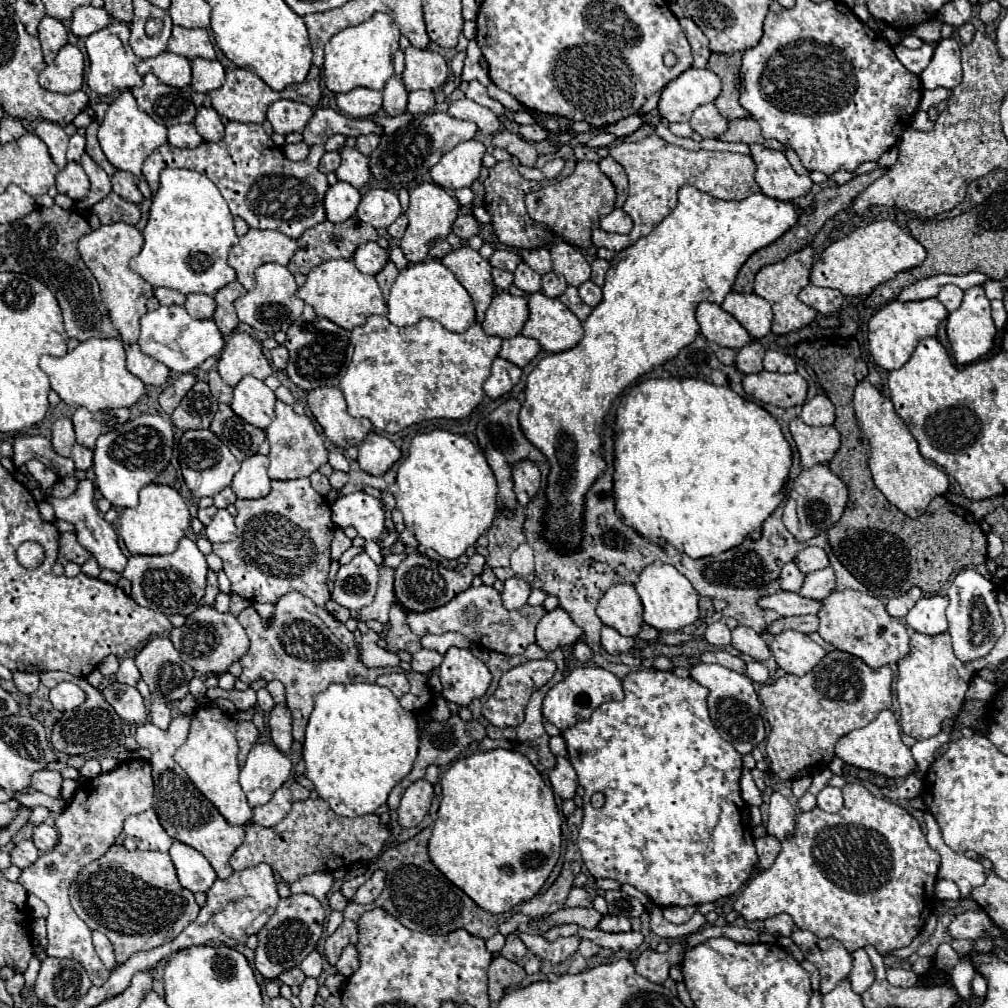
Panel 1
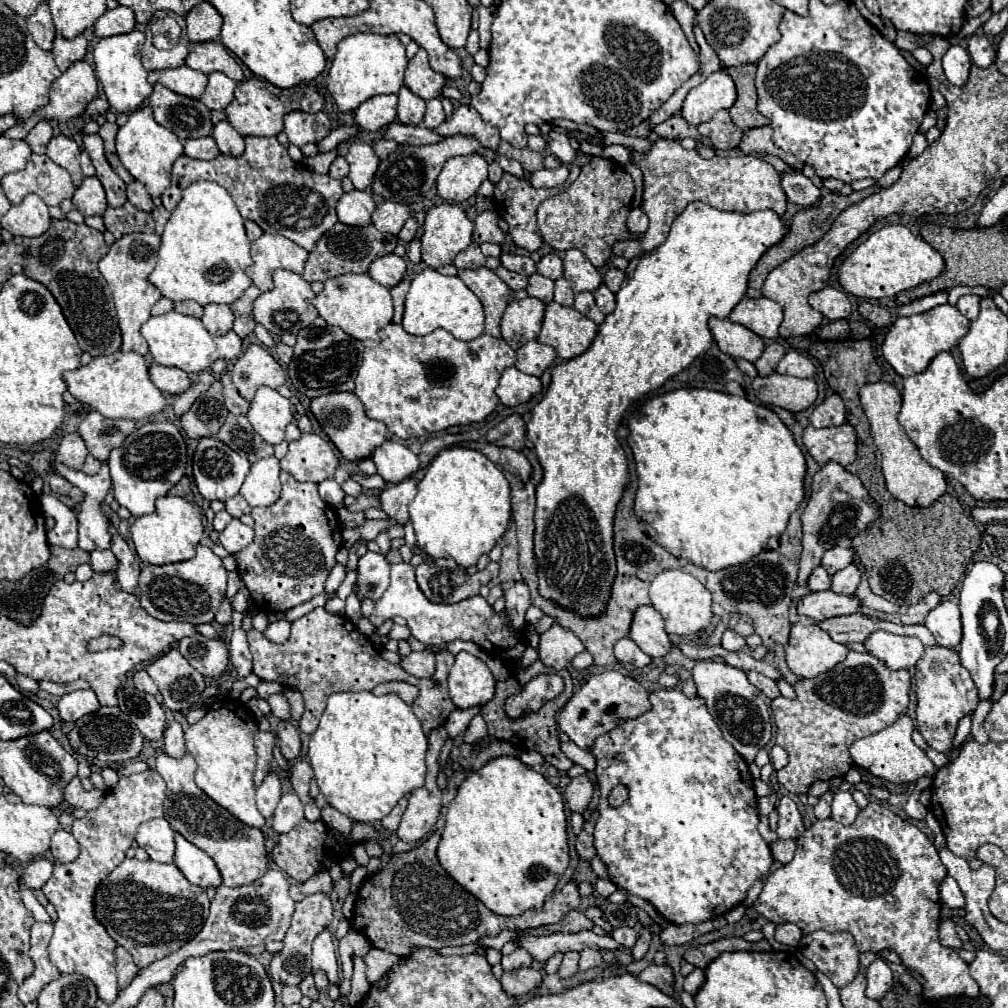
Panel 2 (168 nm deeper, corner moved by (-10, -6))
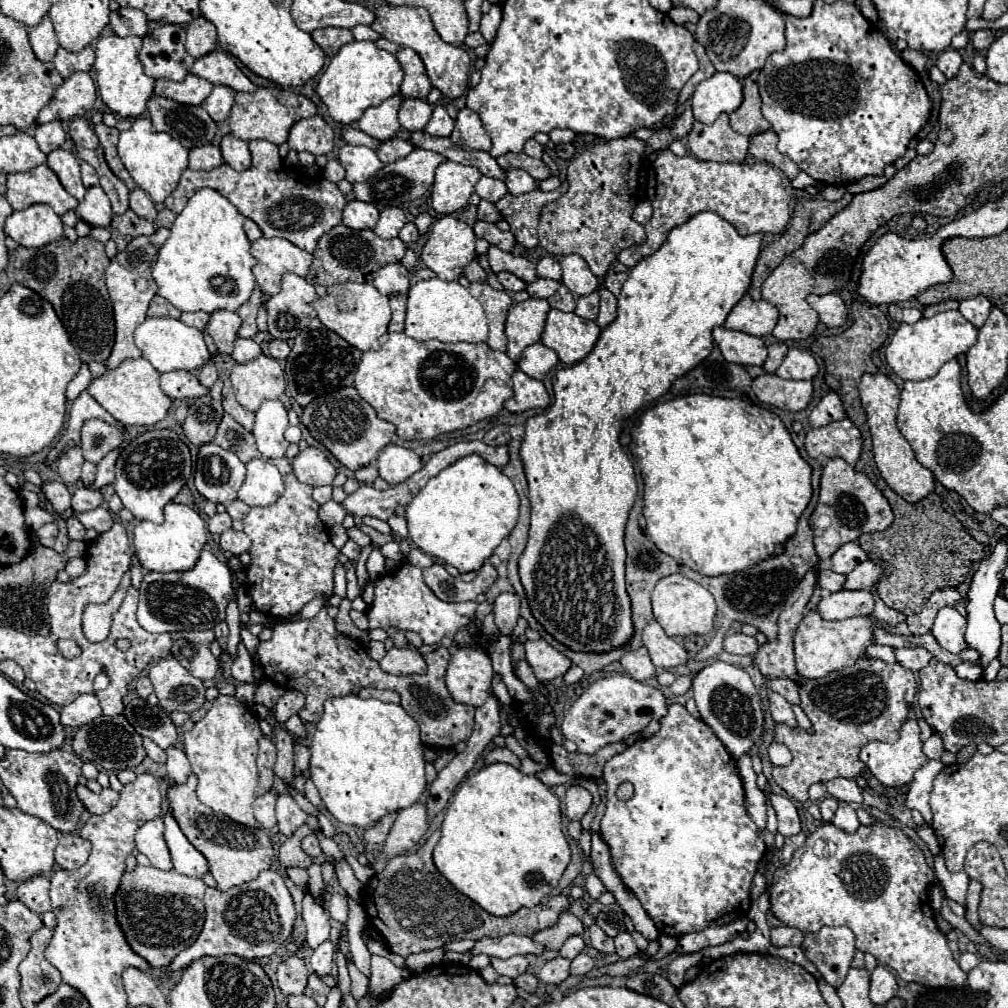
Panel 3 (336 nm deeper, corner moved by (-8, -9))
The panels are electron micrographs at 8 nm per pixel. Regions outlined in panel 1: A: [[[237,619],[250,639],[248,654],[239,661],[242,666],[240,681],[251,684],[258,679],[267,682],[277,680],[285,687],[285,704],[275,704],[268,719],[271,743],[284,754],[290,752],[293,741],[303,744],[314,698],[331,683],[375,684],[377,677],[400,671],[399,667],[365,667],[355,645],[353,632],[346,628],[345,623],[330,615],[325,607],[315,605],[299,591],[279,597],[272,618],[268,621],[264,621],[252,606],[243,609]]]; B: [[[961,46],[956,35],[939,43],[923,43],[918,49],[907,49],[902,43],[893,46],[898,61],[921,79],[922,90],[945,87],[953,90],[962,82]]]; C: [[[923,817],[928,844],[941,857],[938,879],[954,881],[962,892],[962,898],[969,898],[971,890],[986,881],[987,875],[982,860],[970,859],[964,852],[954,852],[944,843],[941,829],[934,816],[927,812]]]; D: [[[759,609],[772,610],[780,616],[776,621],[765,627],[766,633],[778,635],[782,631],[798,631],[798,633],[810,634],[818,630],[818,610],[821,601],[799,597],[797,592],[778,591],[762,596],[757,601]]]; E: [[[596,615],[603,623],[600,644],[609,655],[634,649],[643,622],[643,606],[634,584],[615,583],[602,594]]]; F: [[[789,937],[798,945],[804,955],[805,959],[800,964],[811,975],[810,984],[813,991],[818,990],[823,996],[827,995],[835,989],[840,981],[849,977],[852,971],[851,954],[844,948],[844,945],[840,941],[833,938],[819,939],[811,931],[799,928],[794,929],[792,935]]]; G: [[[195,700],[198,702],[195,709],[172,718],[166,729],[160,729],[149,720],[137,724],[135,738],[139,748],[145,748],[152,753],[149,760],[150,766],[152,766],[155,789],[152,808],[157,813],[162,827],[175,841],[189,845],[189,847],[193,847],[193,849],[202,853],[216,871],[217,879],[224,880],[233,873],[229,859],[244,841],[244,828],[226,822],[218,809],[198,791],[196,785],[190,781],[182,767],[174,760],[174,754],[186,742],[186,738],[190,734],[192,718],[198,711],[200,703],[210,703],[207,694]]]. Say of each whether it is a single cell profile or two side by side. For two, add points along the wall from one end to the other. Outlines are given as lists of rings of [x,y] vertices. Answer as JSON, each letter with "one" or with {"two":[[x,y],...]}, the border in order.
{"A":{"two":[[285,703],[291,713],[291,736],[293,740]]},"B":{"two":[[938,43],[933,50],[933,55],[929,62],[919,75]]},"C":"one","D":{"two":[[816,614],[808,613],[780,618]]},"E":{"two":[[603,625],[612,626],[624,635],[635,637]]},"F":{"two":[[805,959],[809,960],[818,971],[820,977],[819,990]]},"G":"one"}

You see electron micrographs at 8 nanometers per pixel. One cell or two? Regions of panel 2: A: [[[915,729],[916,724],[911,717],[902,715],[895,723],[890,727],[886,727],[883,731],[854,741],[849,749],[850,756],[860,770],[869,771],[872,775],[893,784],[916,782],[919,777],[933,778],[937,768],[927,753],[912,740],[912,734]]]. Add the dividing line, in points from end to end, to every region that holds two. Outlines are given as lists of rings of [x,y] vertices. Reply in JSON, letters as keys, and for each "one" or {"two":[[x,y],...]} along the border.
{"A":"one"}

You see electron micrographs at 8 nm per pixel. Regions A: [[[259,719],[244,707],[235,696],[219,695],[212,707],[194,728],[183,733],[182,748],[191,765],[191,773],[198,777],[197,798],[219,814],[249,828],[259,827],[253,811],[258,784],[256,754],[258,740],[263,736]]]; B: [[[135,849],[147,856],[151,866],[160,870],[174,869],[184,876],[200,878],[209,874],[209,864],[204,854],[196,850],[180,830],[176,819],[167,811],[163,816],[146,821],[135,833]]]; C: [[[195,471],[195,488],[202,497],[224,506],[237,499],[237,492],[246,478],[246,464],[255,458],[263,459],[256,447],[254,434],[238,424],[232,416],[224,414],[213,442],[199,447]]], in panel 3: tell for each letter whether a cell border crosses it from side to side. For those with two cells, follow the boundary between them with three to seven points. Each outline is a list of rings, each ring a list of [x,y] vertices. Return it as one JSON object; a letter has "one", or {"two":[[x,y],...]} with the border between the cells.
{"A":"one","B":{"two":[[162,816],[164,824],[163,839],[169,851],[173,868]]},"C":{"two":[[213,442],[225,449],[229,449],[245,465]]}}

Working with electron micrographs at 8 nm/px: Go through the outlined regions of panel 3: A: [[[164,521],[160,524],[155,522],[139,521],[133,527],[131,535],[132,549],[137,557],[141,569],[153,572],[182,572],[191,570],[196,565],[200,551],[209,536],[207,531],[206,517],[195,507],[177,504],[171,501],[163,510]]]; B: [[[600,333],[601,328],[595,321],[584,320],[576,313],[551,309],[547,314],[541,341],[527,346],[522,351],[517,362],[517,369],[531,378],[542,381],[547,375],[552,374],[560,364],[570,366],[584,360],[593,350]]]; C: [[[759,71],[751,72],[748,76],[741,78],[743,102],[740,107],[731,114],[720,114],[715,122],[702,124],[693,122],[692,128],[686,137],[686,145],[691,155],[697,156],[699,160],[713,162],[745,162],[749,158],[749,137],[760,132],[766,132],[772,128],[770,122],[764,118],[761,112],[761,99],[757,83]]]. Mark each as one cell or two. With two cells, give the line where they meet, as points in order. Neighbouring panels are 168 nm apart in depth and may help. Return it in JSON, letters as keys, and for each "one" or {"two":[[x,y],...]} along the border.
{"A":"one","B":{"two":[[540,342],[547,345],[555,353],[560,363]]},"C":{"two":[[729,115],[728,123],[738,132],[749,136]]}}

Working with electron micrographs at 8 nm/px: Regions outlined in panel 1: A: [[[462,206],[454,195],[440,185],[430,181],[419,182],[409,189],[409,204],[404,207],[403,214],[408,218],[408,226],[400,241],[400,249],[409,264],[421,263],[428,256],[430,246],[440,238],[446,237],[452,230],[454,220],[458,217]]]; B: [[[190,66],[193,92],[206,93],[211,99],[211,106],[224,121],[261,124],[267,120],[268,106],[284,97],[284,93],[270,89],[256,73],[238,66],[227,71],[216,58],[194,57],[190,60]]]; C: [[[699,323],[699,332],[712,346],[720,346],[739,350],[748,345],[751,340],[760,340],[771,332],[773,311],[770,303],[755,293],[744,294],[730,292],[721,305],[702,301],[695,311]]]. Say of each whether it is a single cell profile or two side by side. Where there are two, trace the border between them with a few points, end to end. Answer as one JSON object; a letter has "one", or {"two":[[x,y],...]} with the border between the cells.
{"A":"one","B":{"two":[[225,70],[223,83],[206,93]]},"C":{"two":[[720,306],[737,321],[752,338]]}}

